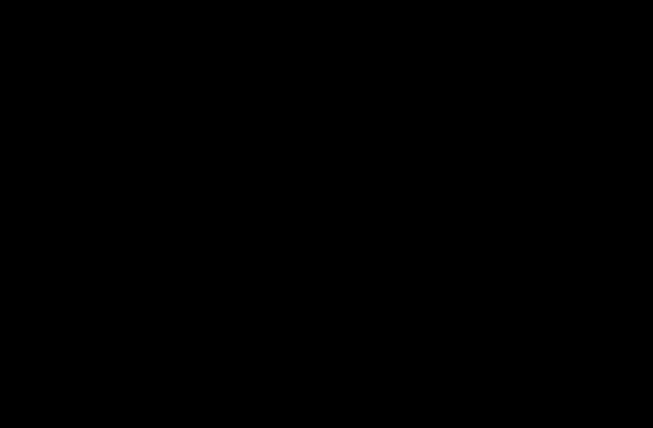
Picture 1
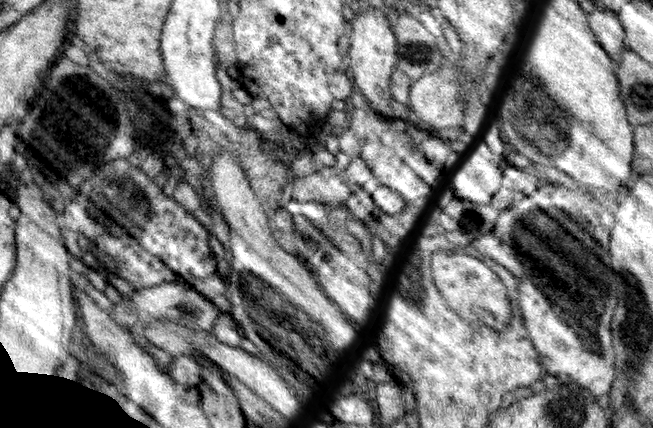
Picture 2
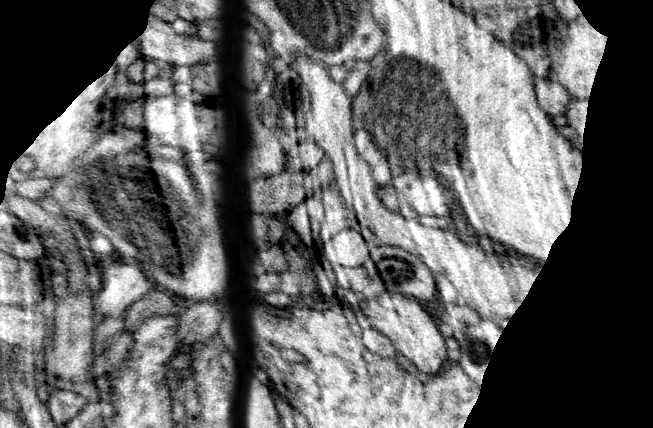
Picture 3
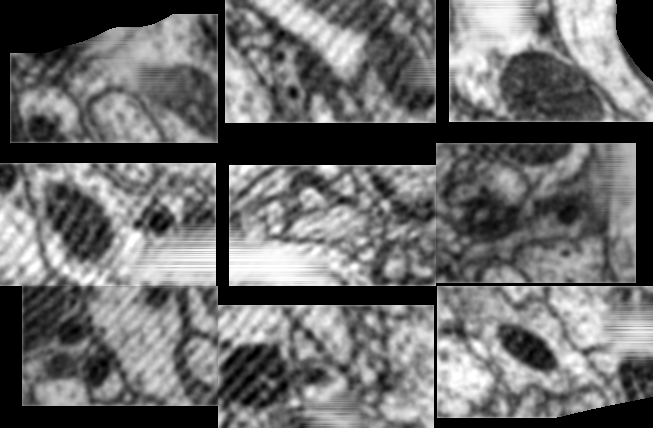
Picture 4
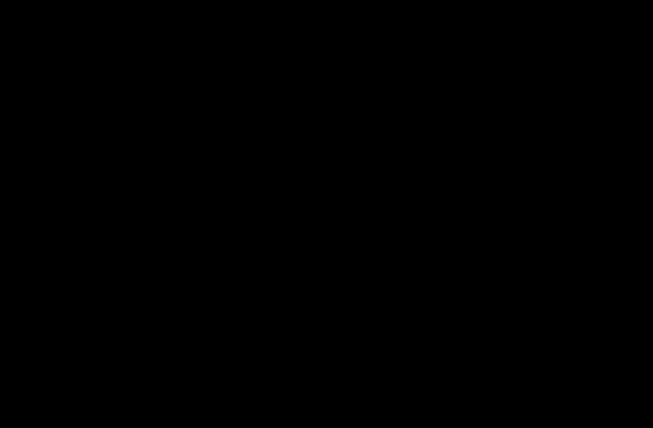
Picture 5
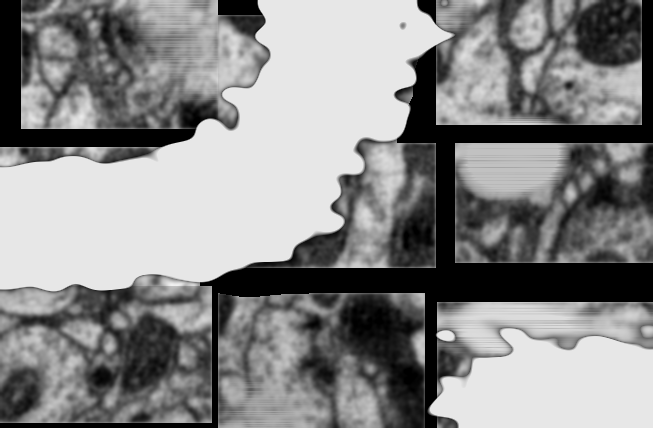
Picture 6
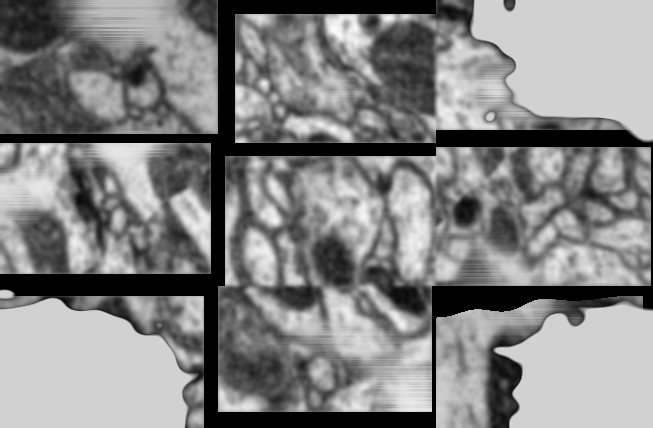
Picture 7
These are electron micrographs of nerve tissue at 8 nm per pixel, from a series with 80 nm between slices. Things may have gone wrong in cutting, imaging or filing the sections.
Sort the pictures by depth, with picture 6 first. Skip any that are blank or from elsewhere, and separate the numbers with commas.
6, 4, 7, 2, 3

